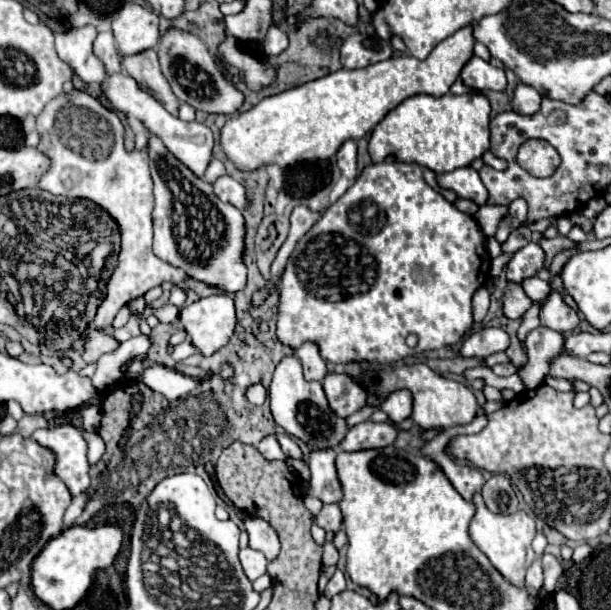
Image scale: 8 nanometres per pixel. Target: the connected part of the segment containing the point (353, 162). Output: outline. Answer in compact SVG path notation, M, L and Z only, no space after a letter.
M345 141L339 151L337 151L337 165L341 173L353 181L357 177L357 143L355 141Z

